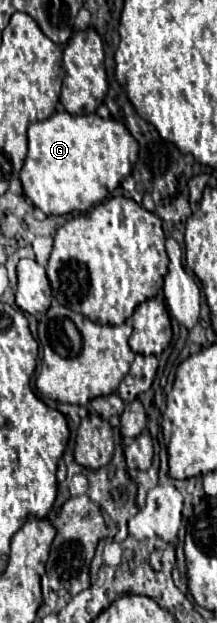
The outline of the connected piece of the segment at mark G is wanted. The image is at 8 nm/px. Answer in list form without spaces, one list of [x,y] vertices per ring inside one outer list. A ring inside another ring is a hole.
[[[56,112],[48,120],[34,122],[27,130],[28,152],[24,160],[24,168],[20,172],[22,188],[26,198],[40,208],[44,214],[62,216],[70,212],[86,212],[96,202],[102,202],[120,182],[131,173],[138,158],[138,143],[124,122],[120,120],[104,120],[98,114],[72,116],[68,112]]]

